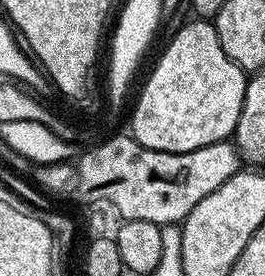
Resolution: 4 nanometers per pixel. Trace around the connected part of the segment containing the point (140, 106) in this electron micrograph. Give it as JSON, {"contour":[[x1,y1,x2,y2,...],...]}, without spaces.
{"contour":[[193,21,175,32,134,106,132,137,144,148,192,152,208,144,227,141,240,120,247,71,224,52,213,21]]}

